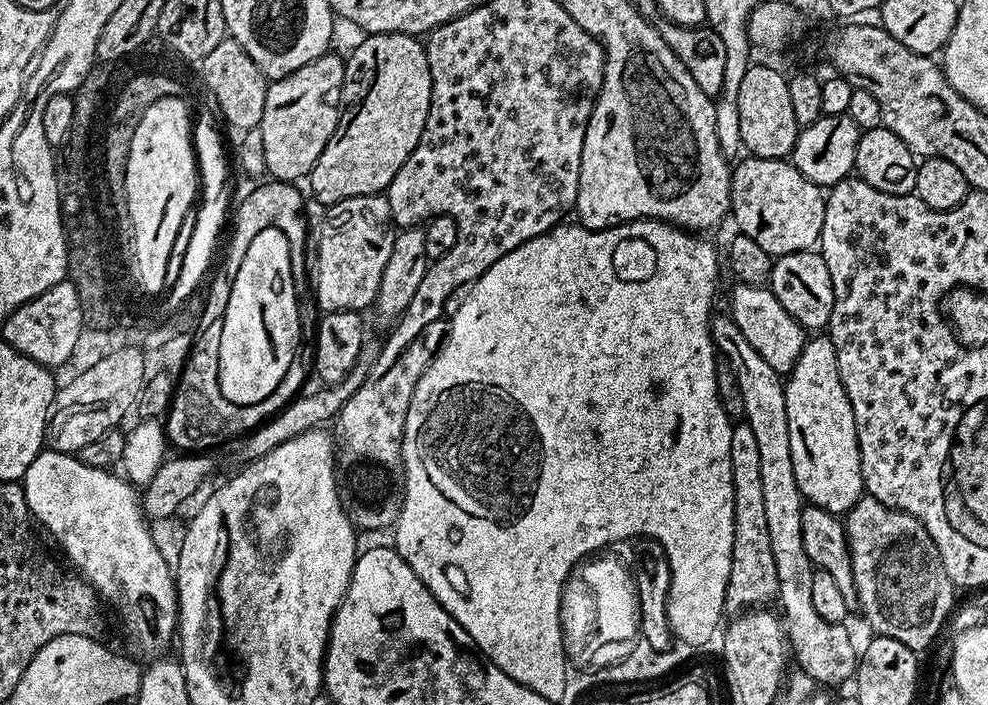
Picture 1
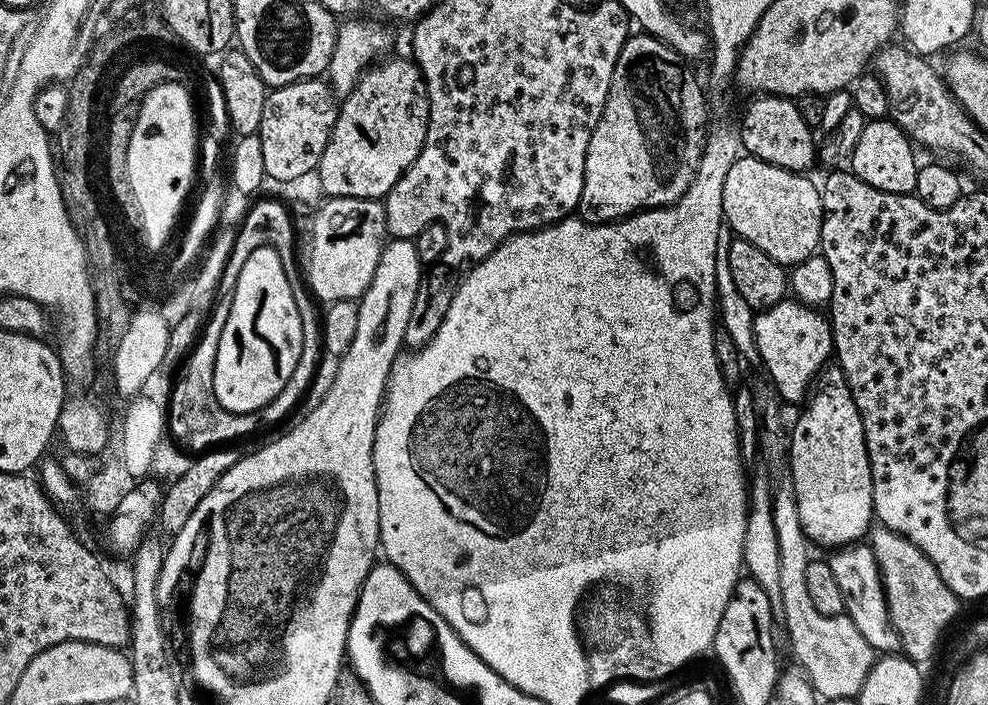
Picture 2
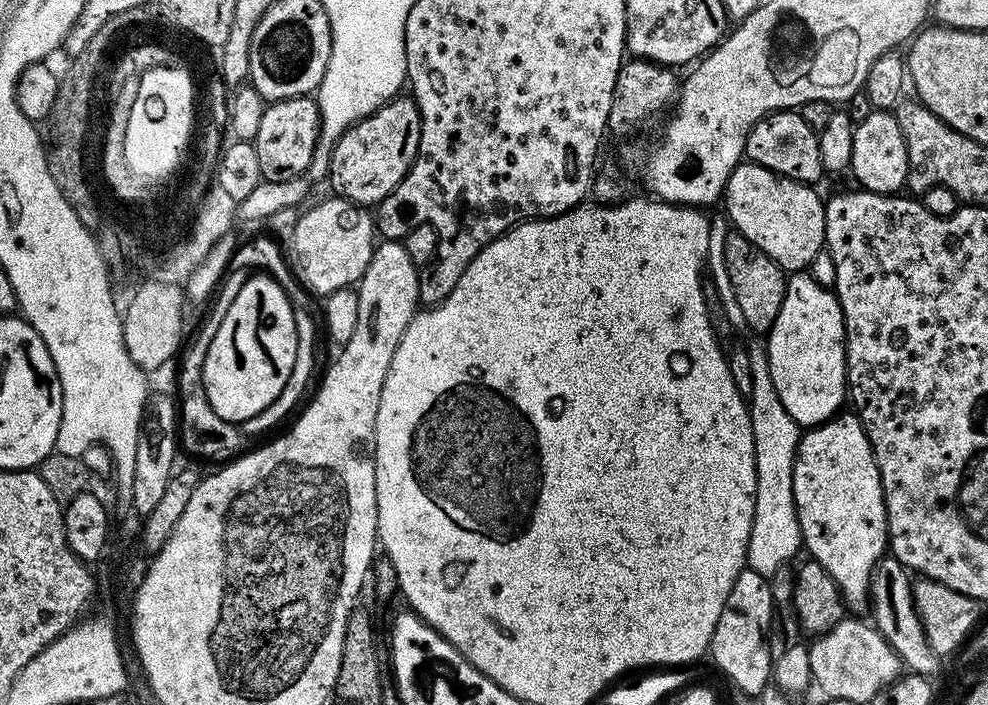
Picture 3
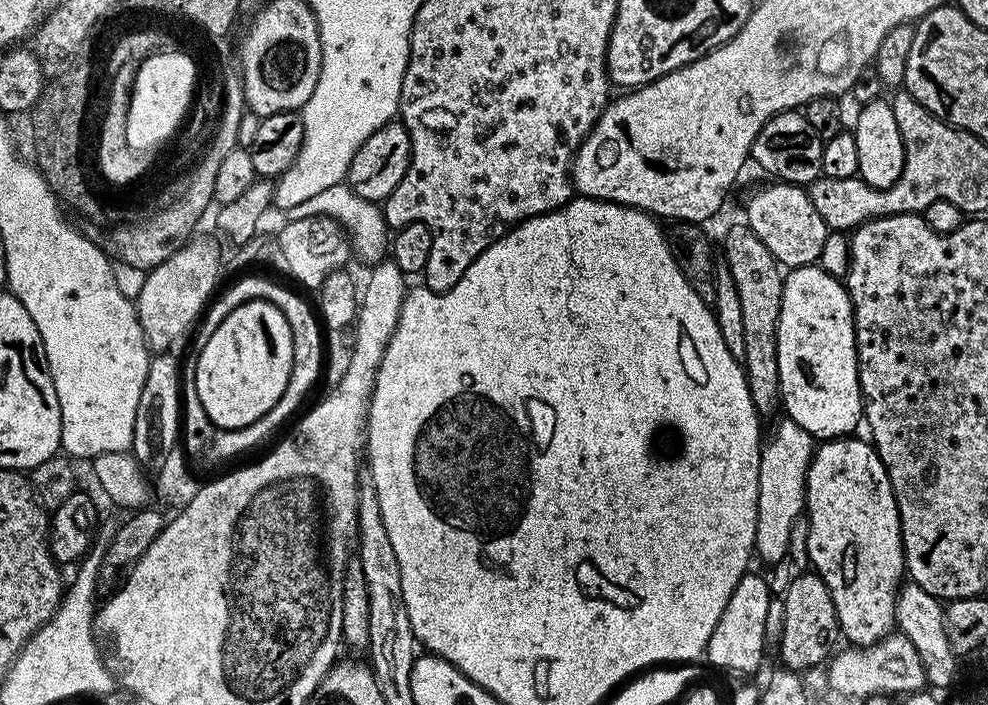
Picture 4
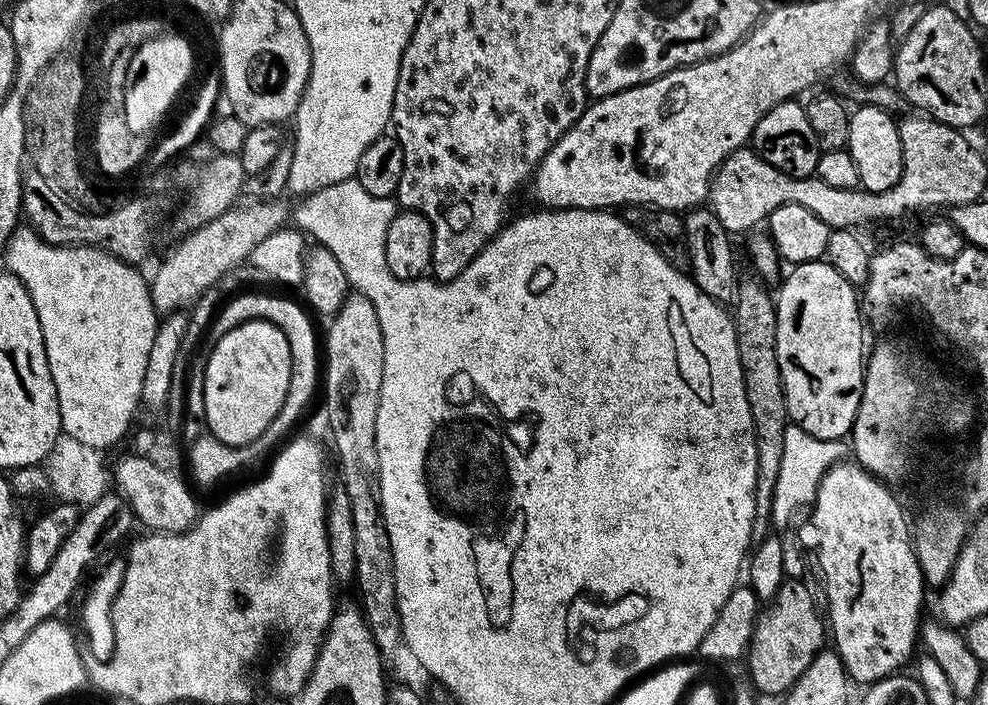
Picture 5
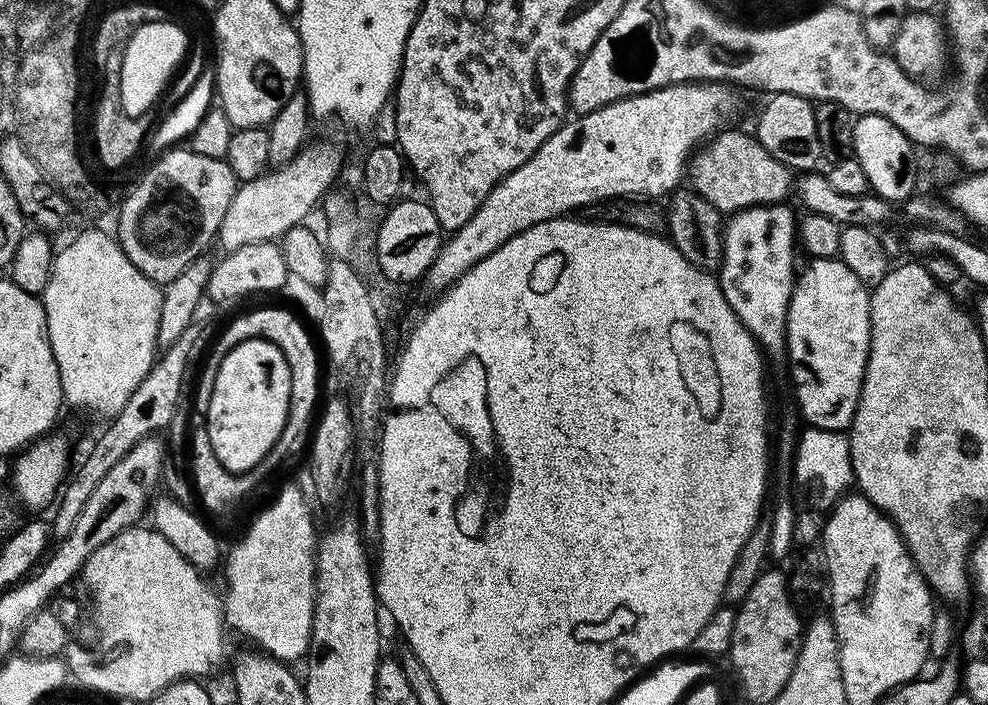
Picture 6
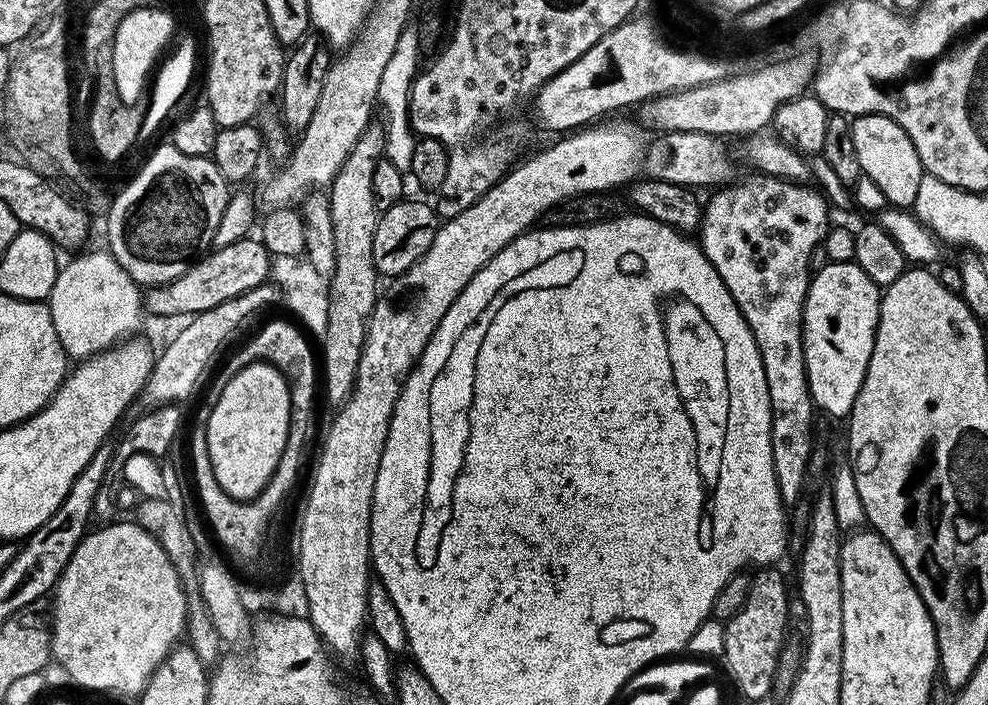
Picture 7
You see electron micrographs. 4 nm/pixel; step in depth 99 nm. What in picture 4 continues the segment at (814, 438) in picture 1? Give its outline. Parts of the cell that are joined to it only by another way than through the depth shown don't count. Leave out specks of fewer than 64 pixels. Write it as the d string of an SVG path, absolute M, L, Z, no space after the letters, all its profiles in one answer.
M856 438L825 440L815 449L805 480L804 502L806 518L808 514L808 556L816 575L826 582L830 598L834 598L840 635L849 645L867 646L883 640L896 628L896 593L902 587L906 569L890 474L886 474L882 458L867 439L852 439Z

